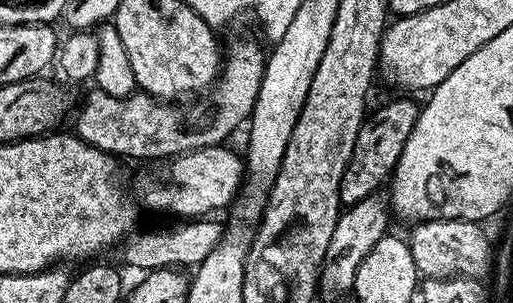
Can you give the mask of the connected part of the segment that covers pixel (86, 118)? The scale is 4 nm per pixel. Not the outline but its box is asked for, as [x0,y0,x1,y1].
[73,40,267,160]

